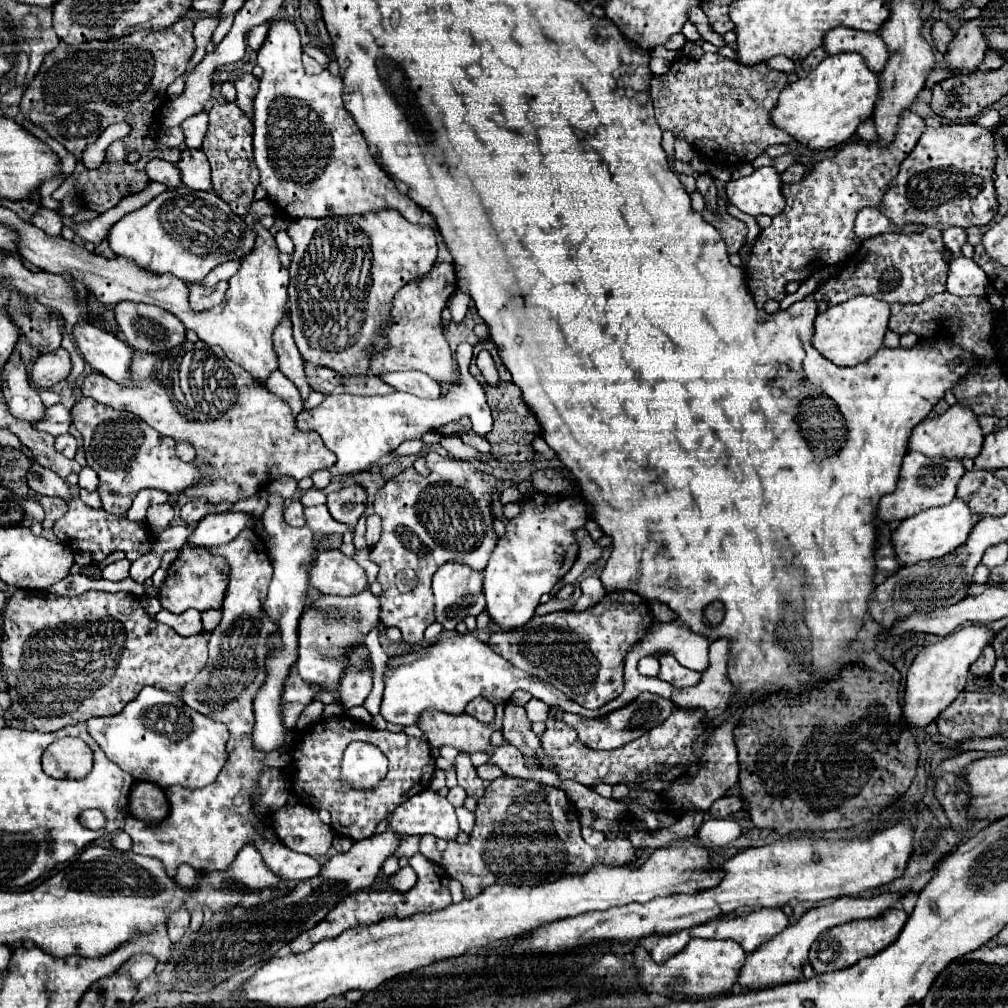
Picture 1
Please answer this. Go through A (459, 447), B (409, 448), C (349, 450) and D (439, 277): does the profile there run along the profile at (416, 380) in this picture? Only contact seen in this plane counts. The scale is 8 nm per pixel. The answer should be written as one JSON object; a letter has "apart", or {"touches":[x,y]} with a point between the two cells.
{"A":"apart","B":"apart","C":{"touches":[420,396]},"D":{"touches":[415,370]}}

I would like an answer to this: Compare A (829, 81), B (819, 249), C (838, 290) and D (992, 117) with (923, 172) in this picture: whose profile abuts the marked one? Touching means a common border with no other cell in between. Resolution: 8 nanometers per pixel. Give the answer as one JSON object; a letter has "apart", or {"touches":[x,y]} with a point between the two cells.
{"A":"apart","B":{"touches":[899,167]},"C":{"touches":[933,226]},"D":{"touches":[984,126]}}

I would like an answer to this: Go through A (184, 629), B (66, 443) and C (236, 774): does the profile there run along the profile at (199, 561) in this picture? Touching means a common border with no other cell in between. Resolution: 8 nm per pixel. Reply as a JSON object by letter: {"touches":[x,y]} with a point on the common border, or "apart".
{"A":{"touches":[182,611]},"B":"apart","C":{"touches":[228,575]}}

